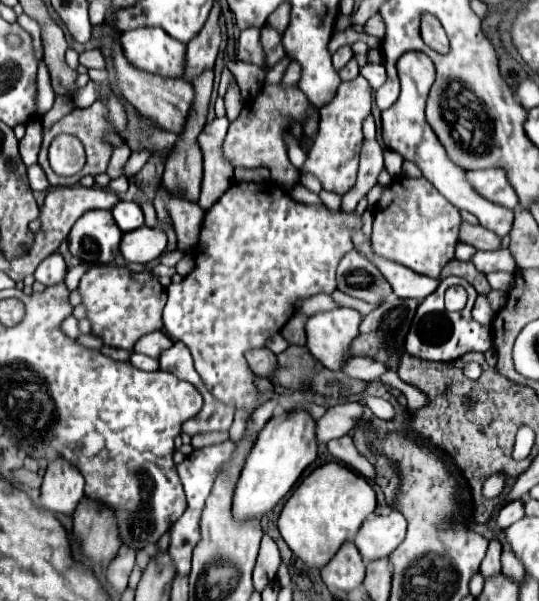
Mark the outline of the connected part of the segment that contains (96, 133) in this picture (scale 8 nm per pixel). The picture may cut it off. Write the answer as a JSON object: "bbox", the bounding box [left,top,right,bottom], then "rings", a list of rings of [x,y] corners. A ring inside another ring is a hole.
{"bbox":[39,99,117,185],"rings":[[[105,99],[95,101],[95,103],[93,103],[91,107],[87,107],[87,109],[73,109],[69,115],[65,115],[61,121],[57,121],[49,131],[43,133],[43,145],[41,145],[41,153],[39,153],[39,165],[43,167],[43,171],[45,171],[47,179],[49,179],[49,183],[51,183],[51,185],[75,185],[75,183],[79,183],[81,177],[85,177],[85,175],[105,173],[105,171],[107,171],[107,165],[109,165],[109,159],[111,159],[111,153],[113,153],[113,145],[107,141],[107,135],[109,135],[109,133],[117,135],[115,127],[113,127],[113,125],[109,123],[109,119],[107,119],[107,101],[105,101]],[[59,133],[75,135],[75,137],[85,145],[85,153],[87,153],[87,163],[85,163],[85,167],[83,167],[77,175],[73,175],[73,177],[69,177],[69,179],[55,175],[53,169],[49,167],[49,161],[47,161],[47,149],[49,149],[51,141],[53,141],[53,137],[57,137]]]}

